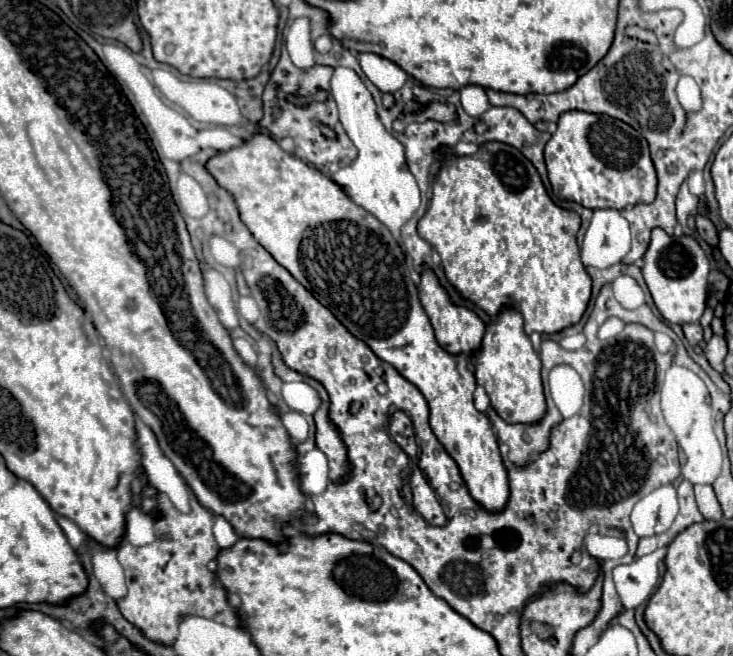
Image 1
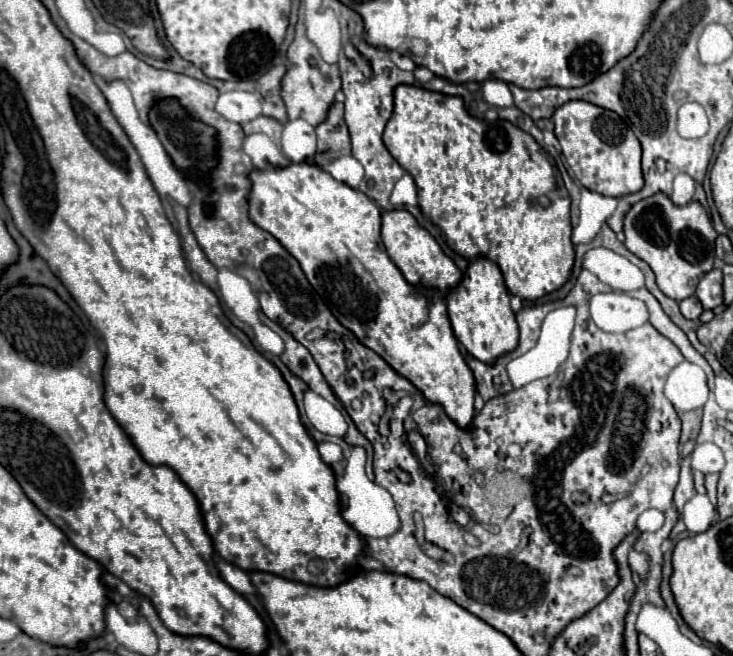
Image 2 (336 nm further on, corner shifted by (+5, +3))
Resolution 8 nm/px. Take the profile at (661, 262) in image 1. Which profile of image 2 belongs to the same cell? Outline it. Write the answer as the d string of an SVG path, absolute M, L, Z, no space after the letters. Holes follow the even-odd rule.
M665 193L635 203L625 215L625 247L653 269L659 289L677 303L691 297L699 279L713 269L715 237L717 233L701 203L691 201L679 207Z

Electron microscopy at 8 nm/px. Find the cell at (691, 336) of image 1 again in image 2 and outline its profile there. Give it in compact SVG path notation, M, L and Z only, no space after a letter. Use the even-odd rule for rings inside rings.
M689 297L689 299L681 301L679 307L681 307L683 317L685 317L685 319L691 319L691 321L699 319L699 315L703 313L703 307L699 305L699 299L697 299L697 297Z

